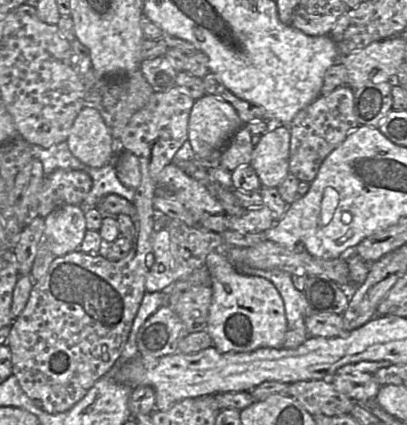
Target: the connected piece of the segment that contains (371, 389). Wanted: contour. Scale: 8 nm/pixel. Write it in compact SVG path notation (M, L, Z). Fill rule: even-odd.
M371 373L332 375L328 379L336 389L358 403L374 401L381 387Z

